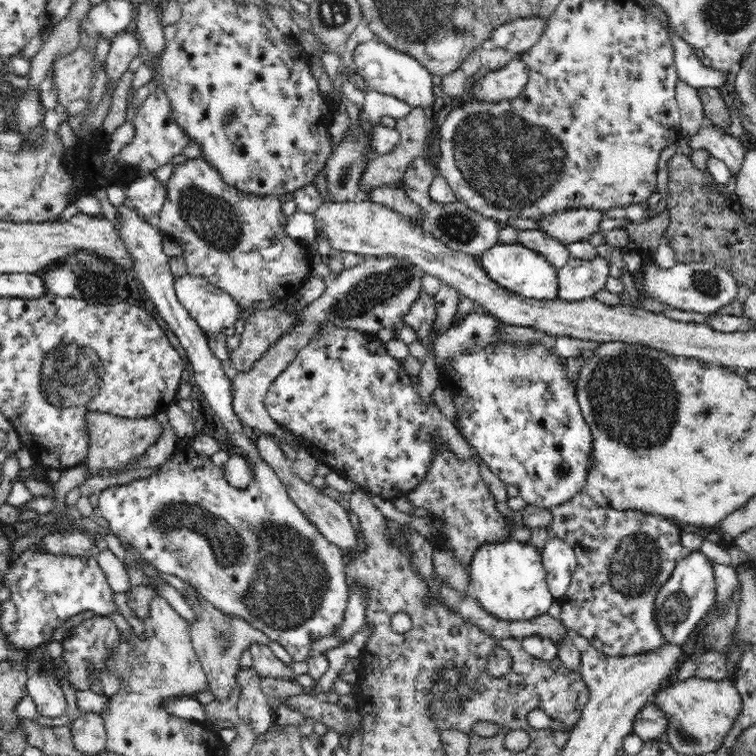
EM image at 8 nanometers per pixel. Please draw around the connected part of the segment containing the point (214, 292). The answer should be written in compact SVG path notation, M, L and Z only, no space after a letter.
M183 275L175 280L175 296L206 335L234 330L241 317L235 301L203 276Z

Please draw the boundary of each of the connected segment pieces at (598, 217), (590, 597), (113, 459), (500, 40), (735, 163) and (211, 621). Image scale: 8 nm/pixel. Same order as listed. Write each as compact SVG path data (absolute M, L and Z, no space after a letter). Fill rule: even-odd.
M582 207L542 216L536 223L540 230L567 245L572 242L588 241L588 238L600 229L600 222L604 217L603 210Z
M584 490L569 501L550 507L549 511L552 513L551 534L561 538L575 550L578 562L565 596L558 600L561 605L561 622L590 641L595 649L611 657L649 653L664 646L667 643L666 637L658 629L658 623L654 619L654 600L678 562L685 557L680 542L682 530L678 523L659 514L599 507Z
M92 410L92 412L86 412L86 420L89 445L86 458L80 462L80 465L86 467L91 476L95 476L103 468L119 469L120 472L124 472L125 468L144 456L148 448L154 445L165 432L155 417L124 418Z
M531 14L497 26L490 32L485 46L506 49L520 55L538 42L546 22L544 17Z
M706 120L704 126L698 130L698 134L690 136L687 143L693 151L703 148L710 155L722 160L727 166L728 172L733 174L732 178L736 178L738 172L742 170L742 164L744 164L746 150L744 142L727 135L724 133L724 128Z
M186 582L187 593L182 595L197 614L196 620L190 624L190 639L192 639L198 660L207 676L207 689L215 696L216 701L224 700L236 688L239 660L242 652L252 643L268 644L268 636L260 629L254 628L243 618L220 612L209 600Z

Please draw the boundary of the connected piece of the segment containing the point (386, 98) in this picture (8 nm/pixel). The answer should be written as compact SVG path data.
M366 82L364 86L366 87L366 92L364 92L365 101L359 112L359 120L366 120L369 124L376 124L383 116L391 116L395 119L404 118L413 109L408 103L395 96L374 91L374 88L370 87Z

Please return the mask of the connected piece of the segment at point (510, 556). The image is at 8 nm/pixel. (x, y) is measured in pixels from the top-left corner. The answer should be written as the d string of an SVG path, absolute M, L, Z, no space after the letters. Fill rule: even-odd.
M514 539L482 545L470 562L467 594L502 621L525 621L543 615L556 598L549 591L547 572L540 554L534 545Z

